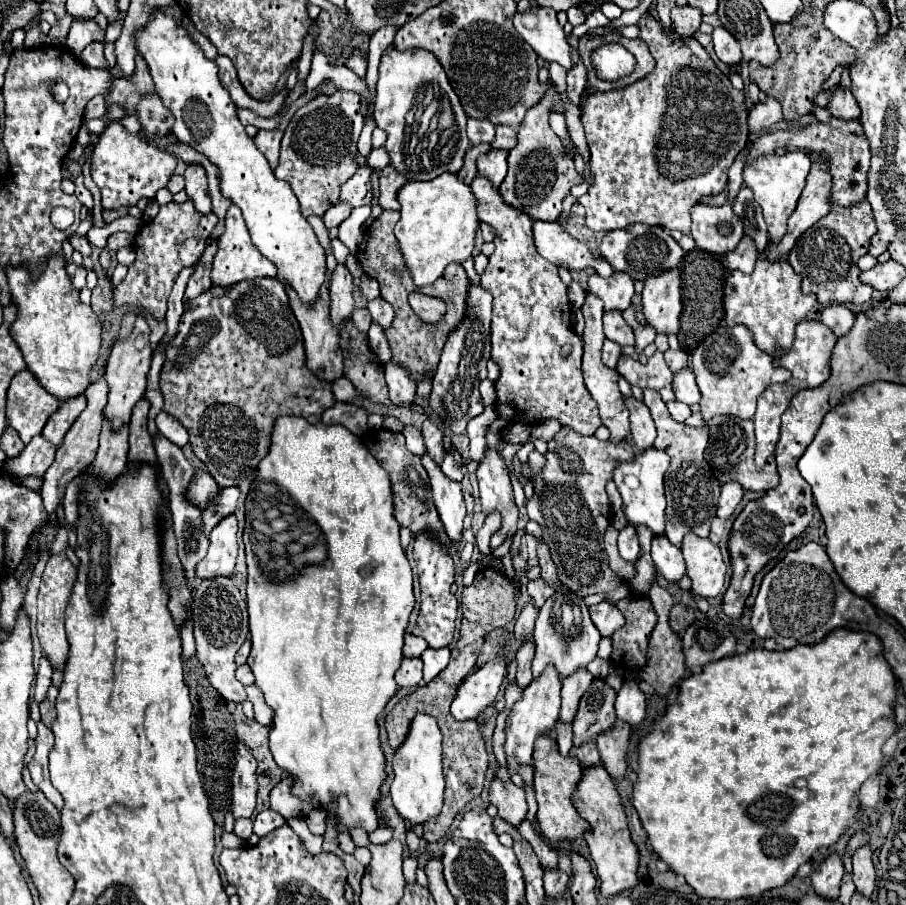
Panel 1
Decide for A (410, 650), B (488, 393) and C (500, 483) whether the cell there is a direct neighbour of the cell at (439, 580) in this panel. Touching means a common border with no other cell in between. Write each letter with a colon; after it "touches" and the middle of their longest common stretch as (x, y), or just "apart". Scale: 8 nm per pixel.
A: touches (422, 638)
B: apart
C: apart

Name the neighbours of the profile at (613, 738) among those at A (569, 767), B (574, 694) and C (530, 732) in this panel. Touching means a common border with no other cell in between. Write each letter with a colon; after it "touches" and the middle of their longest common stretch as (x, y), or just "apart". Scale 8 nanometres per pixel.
A: apart
B: apart
C: apart

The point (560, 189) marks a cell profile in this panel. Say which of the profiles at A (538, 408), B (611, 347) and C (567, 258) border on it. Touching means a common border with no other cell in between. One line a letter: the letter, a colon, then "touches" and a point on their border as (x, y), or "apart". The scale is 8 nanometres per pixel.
A: touches (513, 206)
B: apart
C: touches (544, 220)

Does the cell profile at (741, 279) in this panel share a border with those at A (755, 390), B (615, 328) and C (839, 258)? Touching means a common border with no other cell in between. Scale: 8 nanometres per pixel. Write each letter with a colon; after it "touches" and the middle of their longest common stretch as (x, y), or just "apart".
A: touches (752, 336)
B: apart
C: touches (800, 281)

